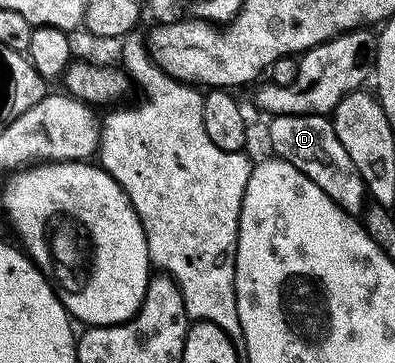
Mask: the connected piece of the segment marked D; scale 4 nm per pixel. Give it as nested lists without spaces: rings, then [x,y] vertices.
[[[280,113],[272,116],[267,125],[267,141],[271,144],[270,152],[282,161],[293,163],[297,171],[301,171],[333,203],[341,206],[345,212],[352,215],[362,214],[369,201],[369,194],[357,167],[353,167],[353,159],[349,159],[345,147],[341,147],[341,139],[337,139],[337,131],[333,127],[330,116],[322,113],[309,115],[285,115]]]

